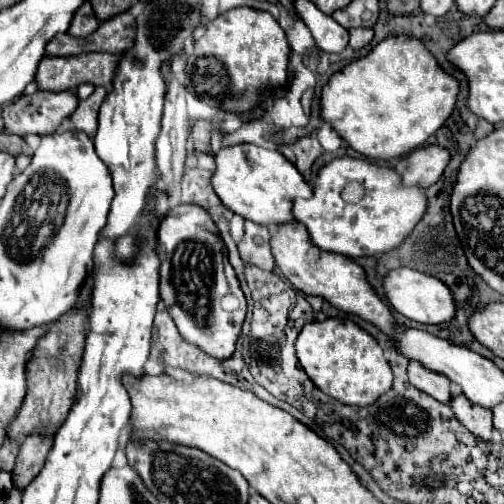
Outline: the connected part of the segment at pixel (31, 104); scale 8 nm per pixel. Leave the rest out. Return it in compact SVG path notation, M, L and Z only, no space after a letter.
M72 90L36 92L34 96L20 96L16 102L4 106L4 124L8 134L52 134L64 118L78 106L78 96Z

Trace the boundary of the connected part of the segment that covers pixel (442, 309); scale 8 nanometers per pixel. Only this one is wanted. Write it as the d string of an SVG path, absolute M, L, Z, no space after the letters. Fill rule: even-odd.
M394 268L384 276L384 296L386 302L402 316L406 316L408 320L420 322L420 324L444 324L450 322L454 316L454 300L452 294L448 290L446 284L442 284L438 278L422 274L418 270L410 270L410 268Z

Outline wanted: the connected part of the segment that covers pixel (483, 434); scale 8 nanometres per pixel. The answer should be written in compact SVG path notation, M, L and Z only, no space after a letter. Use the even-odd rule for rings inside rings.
M464 394L452 398L452 410L456 418L480 440L492 442L492 412L478 404L472 404Z

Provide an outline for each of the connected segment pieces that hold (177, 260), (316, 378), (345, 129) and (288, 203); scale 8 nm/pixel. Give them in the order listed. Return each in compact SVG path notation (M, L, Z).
M198 204L174 206L158 224L158 242L162 242L160 298L182 338L214 358L230 358L246 316L246 298L210 214Z
M326 318L324 322L306 324L296 338L296 356L316 388L342 404L368 406L392 386L392 370L382 356L382 348L348 318Z
M392 36L370 50L368 56L350 62L330 76L320 96L320 116L358 154L372 160L390 160L420 148L452 114L458 96L458 82L446 74L420 40Z
M236 144L236 146L228 146L222 148L214 154L214 172L212 172L212 186L218 194L218 198L222 200L222 204L226 208L230 208L234 214L252 220L256 224L284 224L284 222L292 222L292 200L294 196L312 196L312 188L310 184L304 182L302 174L296 170L294 164L290 164L278 150L266 150L260 148L256 144Z

